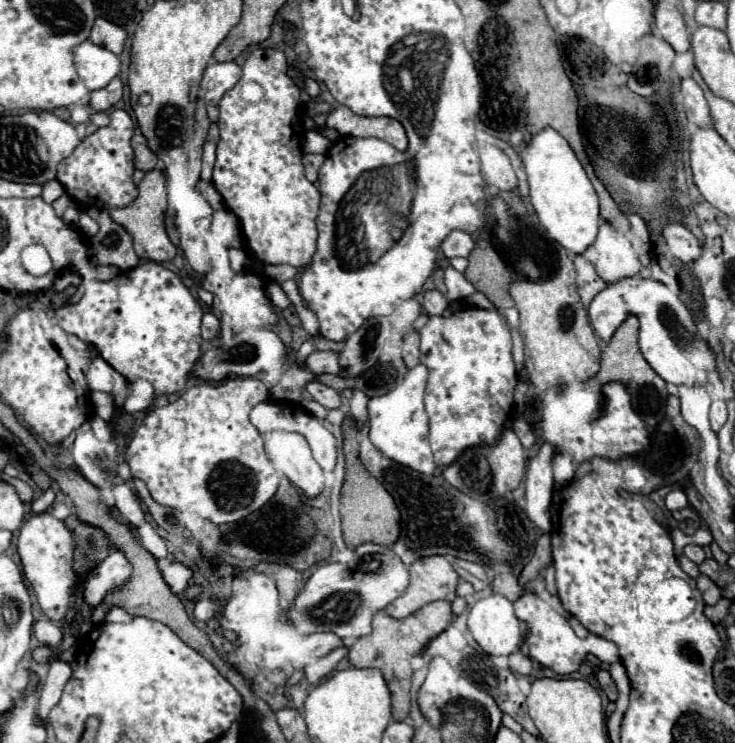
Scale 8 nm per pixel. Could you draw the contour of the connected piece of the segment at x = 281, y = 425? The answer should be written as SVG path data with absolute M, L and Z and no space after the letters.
M263 401L259 405L255 405L251 409L251 415L249 415L251 423L255 425L255 429L259 433L273 433L273 431L287 431L287 433L299 433L307 439L309 447L311 447L311 453L315 457L315 461L319 463L319 467L323 471L333 471L335 469L335 459L337 459L337 447L335 447L335 437L331 435L329 429L325 429L325 425L315 419L313 415L309 415L307 411L303 409L295 409L291 405L281 405L281 403L269 403L269 401Z

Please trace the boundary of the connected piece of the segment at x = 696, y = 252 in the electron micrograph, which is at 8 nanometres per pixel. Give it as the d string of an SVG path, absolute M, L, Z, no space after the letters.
M679 223L665 225L663 237L669 245L669 251L683 263L691 263L693 259L697 259L701 255L701 247L699 247L697 237Z

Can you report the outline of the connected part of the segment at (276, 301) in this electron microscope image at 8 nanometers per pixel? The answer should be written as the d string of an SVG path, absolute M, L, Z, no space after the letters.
M277 283L267 285L267 287L265 287L265 293L267 293L267 299L269 299L275 307L279 307L279 309L287 309L287 307L289 307L289 299L287 299L287 295L281 291L281 287L279 287Z

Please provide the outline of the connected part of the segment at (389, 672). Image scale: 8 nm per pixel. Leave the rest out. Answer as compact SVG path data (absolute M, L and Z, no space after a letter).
M433 601L413 615L401 619L407 623L397 623L399 619L391 619L385 611L379 611L373 617L373 631L361 639L353 647L349 647L349 663L353 667L373 667L379 669L387 681L387 687L393 697L393 719L403 721L409 715L409 687L411 687L411 667L409 661L417 655L433 637L437 637L451 621L451 605L447 601Z

